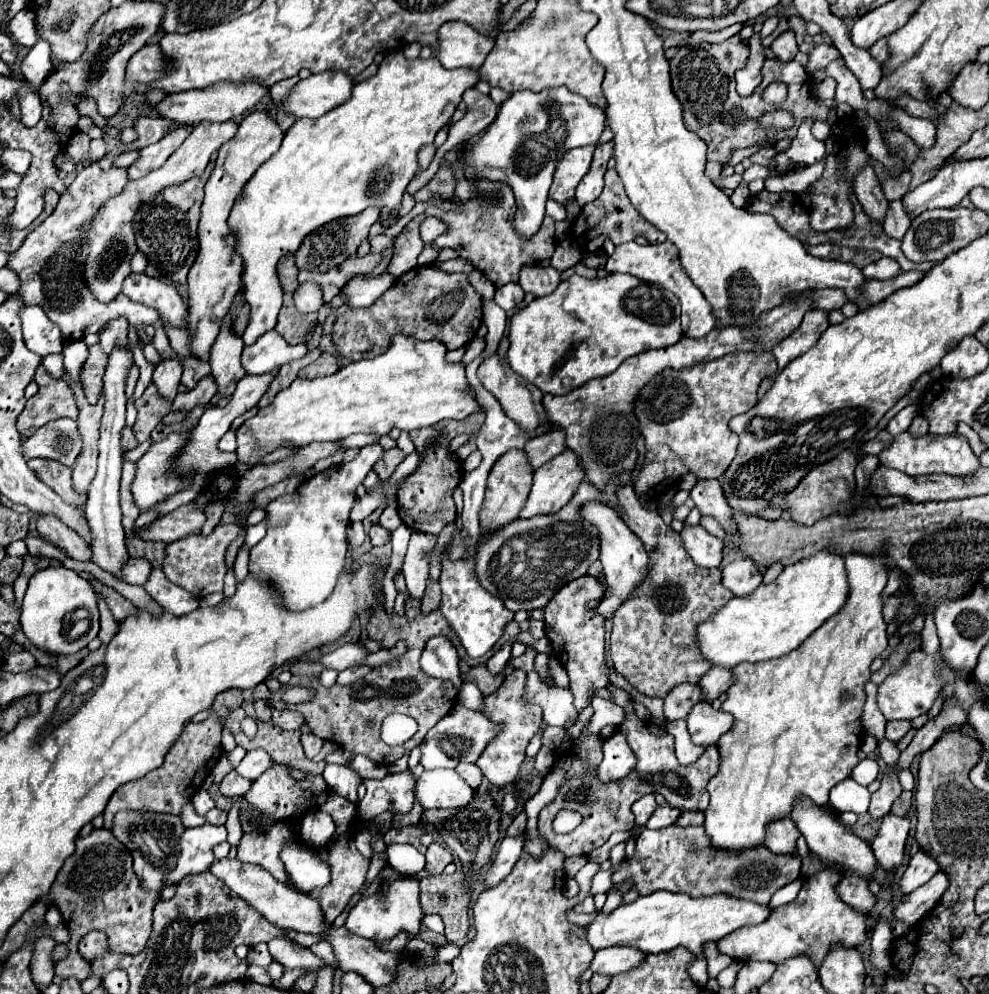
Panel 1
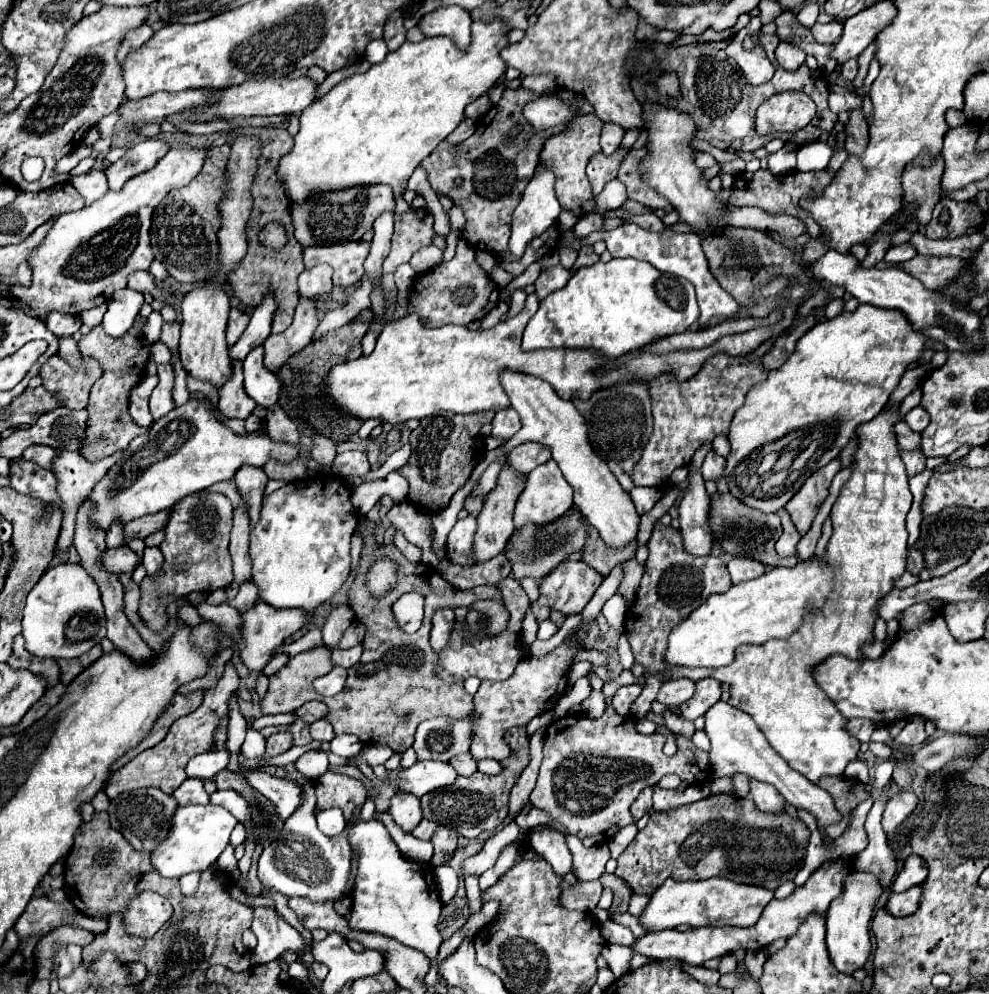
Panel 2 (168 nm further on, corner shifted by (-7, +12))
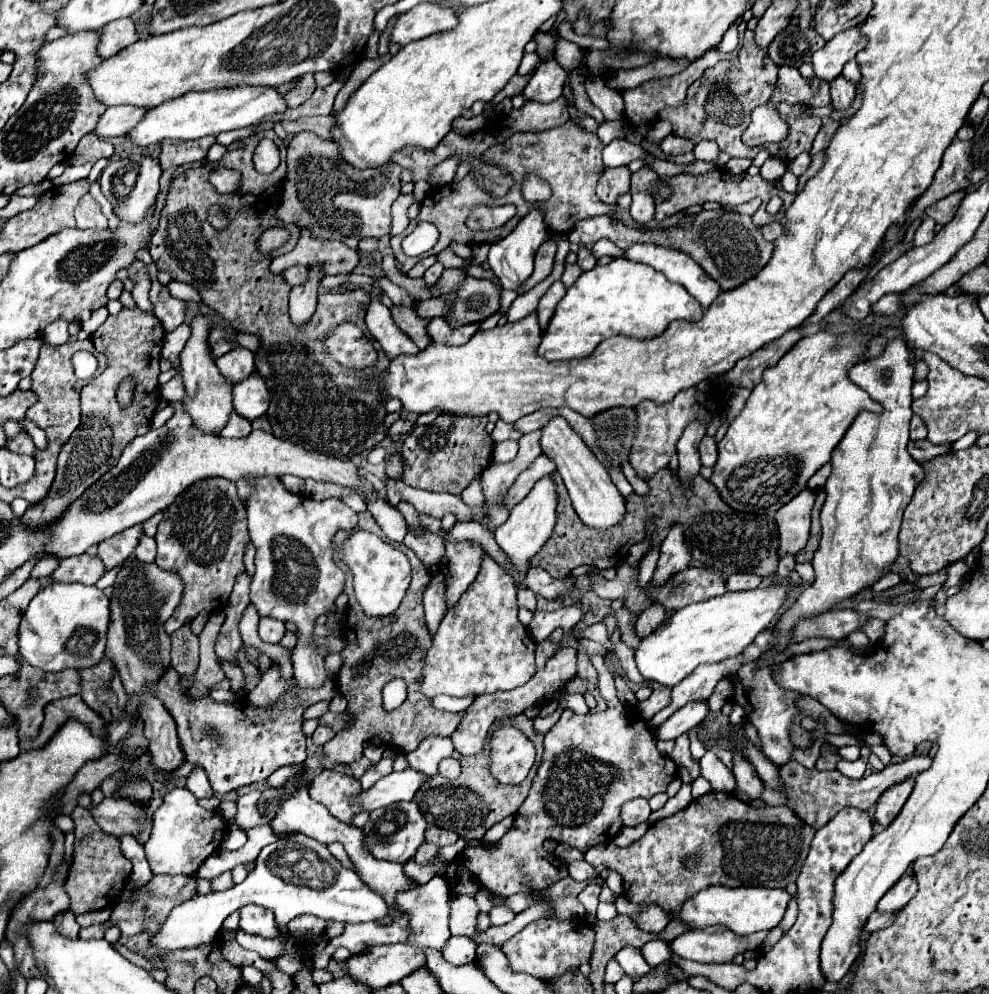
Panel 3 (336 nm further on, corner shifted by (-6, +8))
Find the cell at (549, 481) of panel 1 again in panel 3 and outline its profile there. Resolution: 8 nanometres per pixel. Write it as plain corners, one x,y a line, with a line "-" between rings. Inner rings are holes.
547,475
547,479
541,479
539,483
535,483
535,487
531,489
531,493
517,503
511,509
509,519
495,529
495,541
501,547
501,551
509,557
509,563
513,565
515,573
519,575
527,575
529,569
529,559
543,547
543,543
549,539
553,525
557,521
555,515
555,507
557,507
557,493
555,493
555,483
551,481
551,477

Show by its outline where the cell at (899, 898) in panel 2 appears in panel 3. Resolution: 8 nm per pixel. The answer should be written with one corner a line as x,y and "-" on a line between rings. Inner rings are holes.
875,911
869,919
867,919
867,923
863,925
863,931
865,933
873,933
873,931
879,931
879,929
883,929
883,927
889,927
893,923
893,913
879,913
879,911

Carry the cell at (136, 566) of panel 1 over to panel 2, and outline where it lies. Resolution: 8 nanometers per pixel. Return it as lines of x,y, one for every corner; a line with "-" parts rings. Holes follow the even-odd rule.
118,547
118,549
106,549
104,551
104,565
112,573
132,573
140,563
140,557
130,551
130,547

